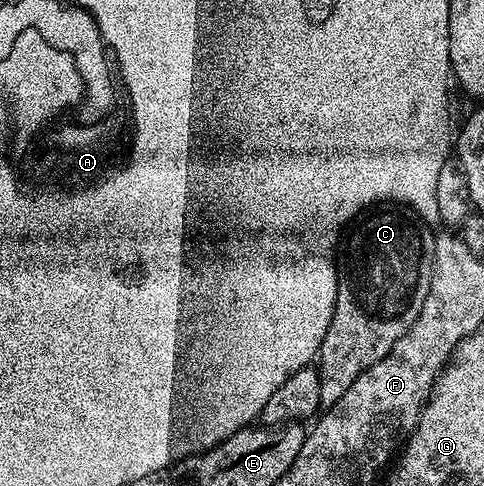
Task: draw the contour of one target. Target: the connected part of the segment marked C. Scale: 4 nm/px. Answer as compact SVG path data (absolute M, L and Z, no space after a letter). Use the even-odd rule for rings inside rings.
M380 203L350 222L349 229L352 229L352 233L348 232L341 241L341 257L347 262L344 265L342 262L342 272L339 273L337 303L317 358L321 379L320 406L323 407L337 403L337 399L341 399L341 395L345 395L349 387L353 387L357 375L361 375L369 367L373 367L373 363L385 359L385 355L393 351L393 343L397 343L397 339L401 339L401 335L405 335L413 327L429 295L431 282L432 226L419 218L417 211L413 211L408 205Z

